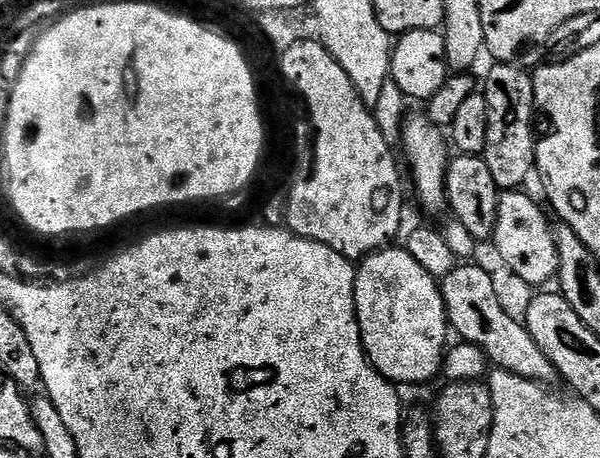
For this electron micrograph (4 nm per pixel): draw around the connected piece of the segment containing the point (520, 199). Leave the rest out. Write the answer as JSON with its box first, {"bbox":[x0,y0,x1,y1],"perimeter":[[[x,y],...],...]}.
{"bbox":[492,190,559,286],"perimeter":[[[505,190],[501,192],[497,229],[492,242],[497,244],[504,261],[515,273],[532,286],[545,286],[556,277],[559,266],[559,250],[554,225],[549,225],[545,212],[525,193],[525,190]]]}

